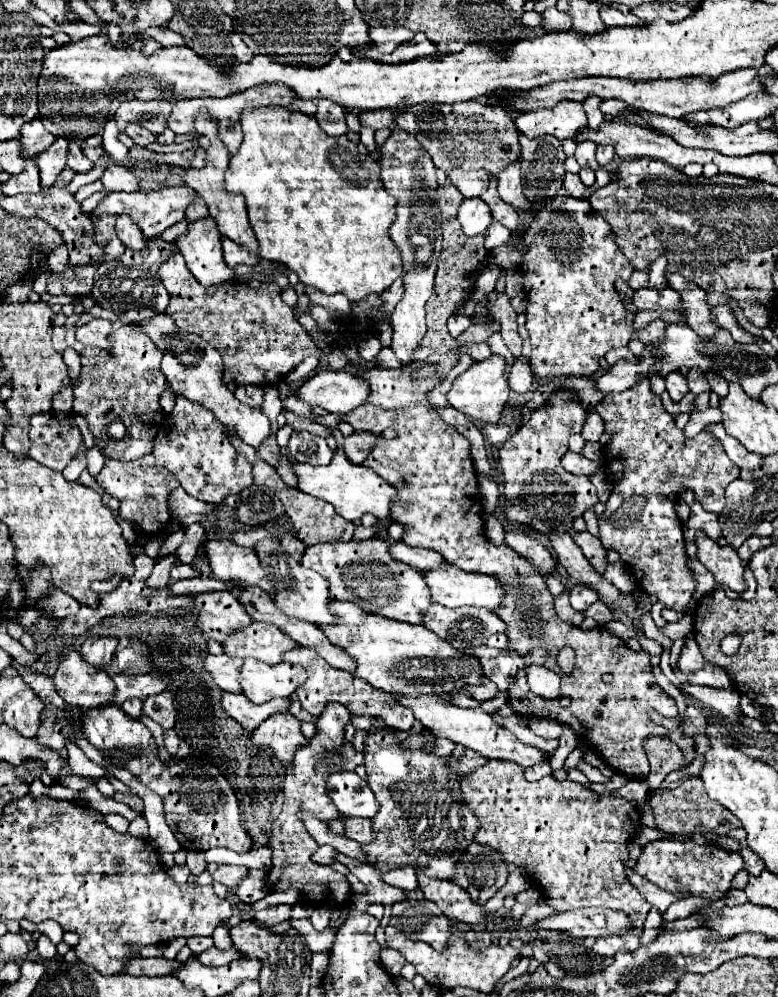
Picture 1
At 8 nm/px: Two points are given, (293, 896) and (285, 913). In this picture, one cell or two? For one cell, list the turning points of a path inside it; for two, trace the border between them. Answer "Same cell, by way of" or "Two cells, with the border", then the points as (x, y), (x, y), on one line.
Two cells, with the border (253, 912), (262, 911), (262, 909), (266, 909), (266, 907), (272, 907), (272, 905), (293, 906)

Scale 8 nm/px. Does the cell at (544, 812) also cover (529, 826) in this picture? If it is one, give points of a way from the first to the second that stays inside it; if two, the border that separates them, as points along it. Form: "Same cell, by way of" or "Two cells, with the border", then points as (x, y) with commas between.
Same cell, by way of (533, 817)

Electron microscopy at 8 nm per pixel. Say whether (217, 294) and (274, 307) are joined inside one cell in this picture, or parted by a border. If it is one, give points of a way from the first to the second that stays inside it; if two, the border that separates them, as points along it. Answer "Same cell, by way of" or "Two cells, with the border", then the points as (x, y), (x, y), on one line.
Same cell, by way of (228, 287), (267, 308)

